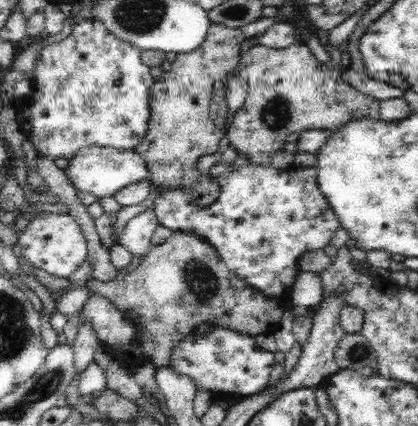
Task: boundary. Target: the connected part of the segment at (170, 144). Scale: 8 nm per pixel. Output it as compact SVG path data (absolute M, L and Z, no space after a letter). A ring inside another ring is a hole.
M211 24L204 42L192 52L176 54L170 70L164 71L149 88L149 127L145 138L133 151L146 161L151 184L163 186L166 191L174 188L190 190L200 207L216 202L221 188L218 181L210 179L207 173L197 171L197 162L218 150L218 144L227 137L229 127L227 123L223 129L216 128L208 117L208 107L216 81L224 83L229 119L245 103L249 86L236 69L239 67L241 44L246 38L241 28Z

